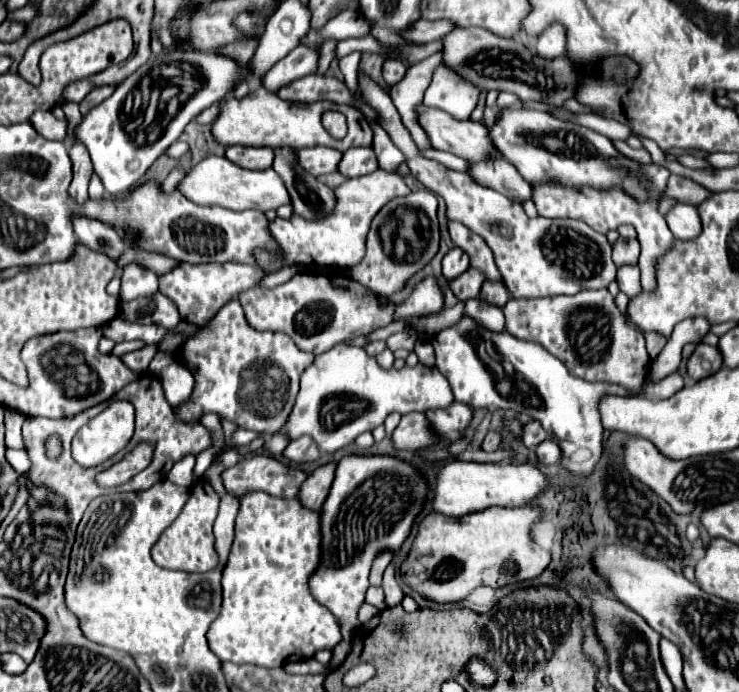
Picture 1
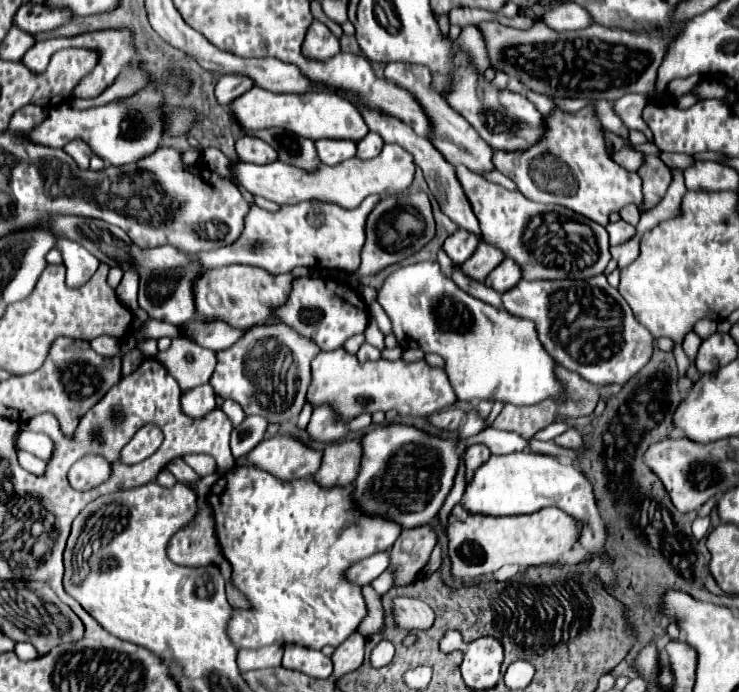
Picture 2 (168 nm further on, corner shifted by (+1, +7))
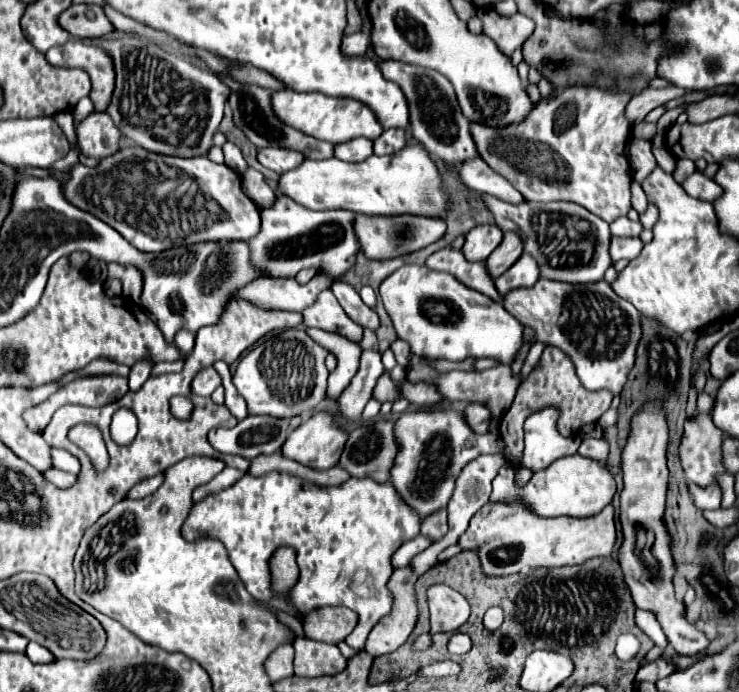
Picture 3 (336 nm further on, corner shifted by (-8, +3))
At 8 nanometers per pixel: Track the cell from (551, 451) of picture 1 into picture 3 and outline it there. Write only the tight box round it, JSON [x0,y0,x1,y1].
[579,438,609,462]

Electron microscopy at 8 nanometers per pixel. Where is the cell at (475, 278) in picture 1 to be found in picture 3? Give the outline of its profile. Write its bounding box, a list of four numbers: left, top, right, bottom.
[485,232,523,278]

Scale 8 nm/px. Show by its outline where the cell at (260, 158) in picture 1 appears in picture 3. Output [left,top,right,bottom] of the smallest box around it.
[257,148,305,174]

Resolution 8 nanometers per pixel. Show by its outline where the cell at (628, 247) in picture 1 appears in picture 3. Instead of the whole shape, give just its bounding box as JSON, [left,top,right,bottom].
[611,216,643,236]

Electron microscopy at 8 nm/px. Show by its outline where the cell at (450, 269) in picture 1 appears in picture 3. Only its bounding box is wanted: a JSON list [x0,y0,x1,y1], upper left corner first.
[463,224,503,262]

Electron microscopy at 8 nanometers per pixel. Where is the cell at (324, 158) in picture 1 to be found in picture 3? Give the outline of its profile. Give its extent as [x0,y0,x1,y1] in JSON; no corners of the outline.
[335,138,373,162]

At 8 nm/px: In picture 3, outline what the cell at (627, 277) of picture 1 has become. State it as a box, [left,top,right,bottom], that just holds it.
[609,236,643,262]

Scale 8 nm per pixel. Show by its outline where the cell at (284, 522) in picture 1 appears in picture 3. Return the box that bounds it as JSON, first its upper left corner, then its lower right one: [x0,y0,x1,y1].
[181,472,419,652]

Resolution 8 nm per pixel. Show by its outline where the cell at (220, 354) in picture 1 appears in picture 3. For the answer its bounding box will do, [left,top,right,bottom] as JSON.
[233,328,329,418]

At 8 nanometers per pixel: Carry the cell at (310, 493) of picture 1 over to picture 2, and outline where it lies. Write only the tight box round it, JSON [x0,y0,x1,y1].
[312,438,360,488]

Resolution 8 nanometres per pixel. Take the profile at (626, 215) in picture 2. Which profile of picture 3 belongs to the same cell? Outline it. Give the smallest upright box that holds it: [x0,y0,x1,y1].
[631,180,647,214]

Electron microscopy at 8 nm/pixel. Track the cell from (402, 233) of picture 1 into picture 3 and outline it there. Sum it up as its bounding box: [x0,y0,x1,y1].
[353,214,445,260]

